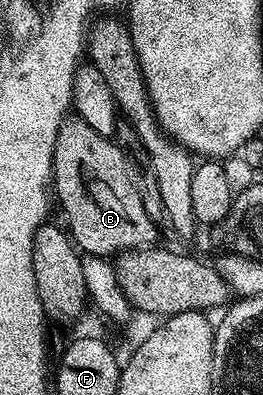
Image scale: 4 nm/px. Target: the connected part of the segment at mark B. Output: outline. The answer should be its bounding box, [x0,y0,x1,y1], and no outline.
[54,115,158,259]

